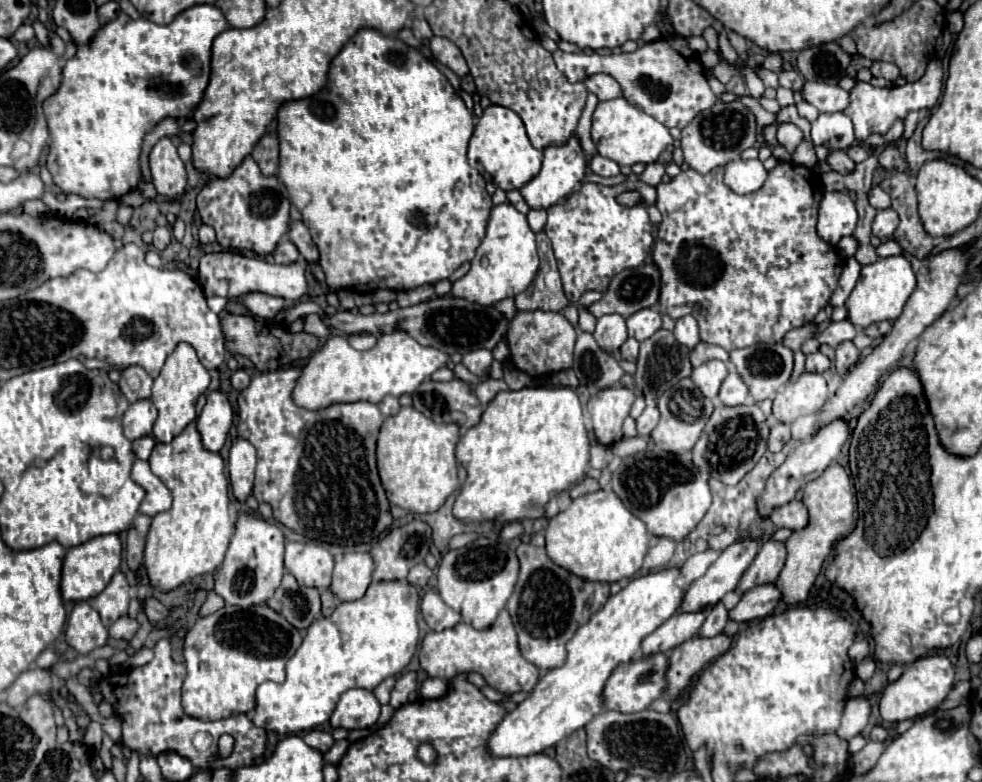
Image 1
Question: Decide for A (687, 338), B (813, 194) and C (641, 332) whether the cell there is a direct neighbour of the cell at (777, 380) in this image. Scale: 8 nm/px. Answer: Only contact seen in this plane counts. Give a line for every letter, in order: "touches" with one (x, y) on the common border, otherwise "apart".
A: apart
B: touches (753, 344)
C: apart

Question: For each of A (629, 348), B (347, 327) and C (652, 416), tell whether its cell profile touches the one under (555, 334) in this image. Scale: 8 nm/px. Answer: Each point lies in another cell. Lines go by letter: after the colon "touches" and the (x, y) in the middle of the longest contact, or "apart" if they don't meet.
A: apart
B: touches (507, 329)
C: apart

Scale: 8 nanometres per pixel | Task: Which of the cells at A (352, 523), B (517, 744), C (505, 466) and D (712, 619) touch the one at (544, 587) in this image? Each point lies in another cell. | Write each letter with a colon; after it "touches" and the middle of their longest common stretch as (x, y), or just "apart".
A: apart
B: touches (573, 635)
C: apart
D: apart

